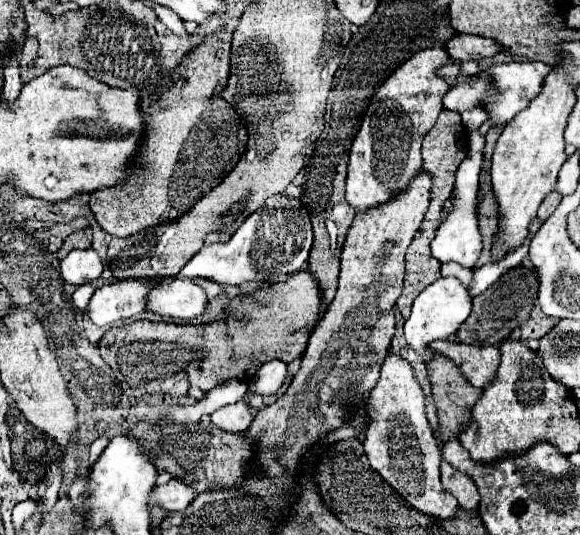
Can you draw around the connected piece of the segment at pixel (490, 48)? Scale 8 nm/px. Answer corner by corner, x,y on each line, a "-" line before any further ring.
457,35
447,43
447,51
455,61
465,63
469,59
479,61
485,57
495,57
497,53
503,51
503,47
499,47
499,43
495,43
493,39
487,39
487,37

